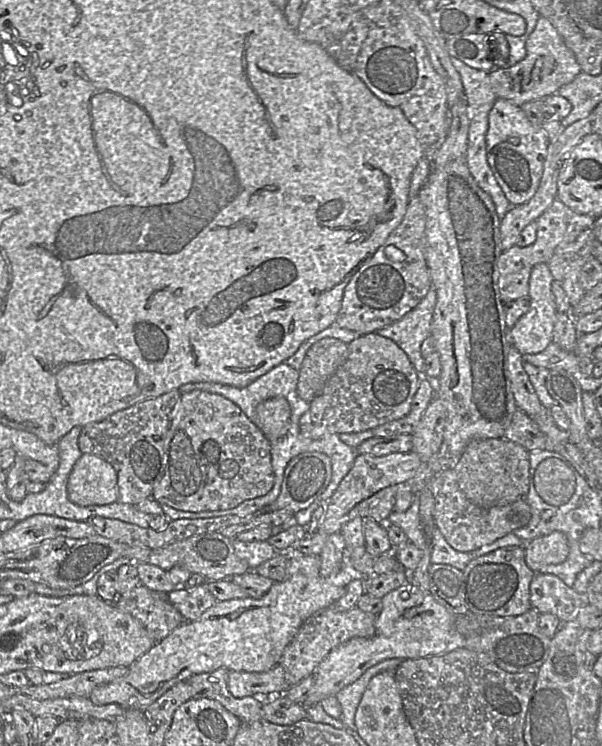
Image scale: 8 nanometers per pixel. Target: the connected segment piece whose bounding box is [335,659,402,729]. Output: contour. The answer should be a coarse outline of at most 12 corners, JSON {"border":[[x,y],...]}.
{"border":[[401,659],[382,661],[335,696],[340,721],[354,729],[356,709],[371,678],[394,673]]}

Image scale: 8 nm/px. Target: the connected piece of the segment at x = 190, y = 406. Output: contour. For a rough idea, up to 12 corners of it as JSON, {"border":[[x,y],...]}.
{"border":[[181,394],[152,496],[226,510],[274,485],[271,442],[231,400]]}

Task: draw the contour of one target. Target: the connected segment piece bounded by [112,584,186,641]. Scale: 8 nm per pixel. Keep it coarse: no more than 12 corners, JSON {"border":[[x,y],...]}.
{"border":[[139,584],[112,603],[159,641],[186,621],[166,594]]}

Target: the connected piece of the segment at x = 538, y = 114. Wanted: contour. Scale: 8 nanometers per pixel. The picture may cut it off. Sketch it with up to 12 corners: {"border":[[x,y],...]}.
{"border":[[558,95],[520,106],[530,122],[540,129],[562,121],[571,103]]}

